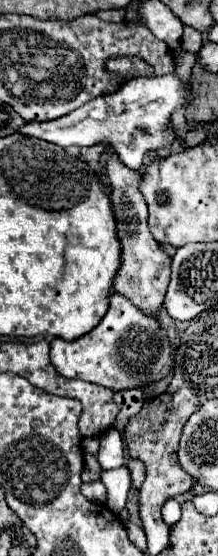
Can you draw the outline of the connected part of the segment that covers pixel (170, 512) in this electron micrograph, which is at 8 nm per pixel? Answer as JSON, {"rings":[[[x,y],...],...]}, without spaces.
{"rings":[[[168,499],[168,501],[164,503],[164,507],[162,507],[162,519],[164,519],[164,523],[166,523],[168,527],[174,527],[174,523],[178,521],[180,515],[182,515],[180,503],[174,501],[174,499]]]}

